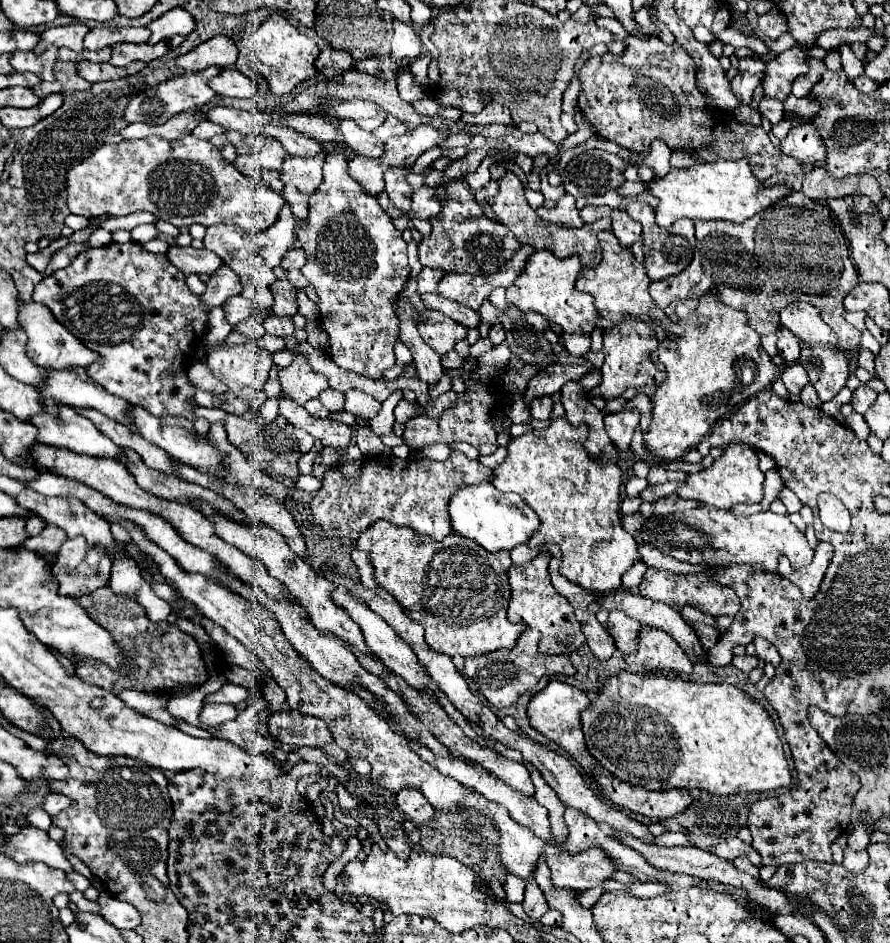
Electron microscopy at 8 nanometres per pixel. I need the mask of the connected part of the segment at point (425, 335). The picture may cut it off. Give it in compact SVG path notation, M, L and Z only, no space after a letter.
M428 311L426 321L420 323L418 331L420 331L420 337L424 339L424 343L428 343L428 347L432 347L438 355L444 355L444 353L452 351L456 341L466 337L468 327L456 323L450 317L444 317L438 311Z

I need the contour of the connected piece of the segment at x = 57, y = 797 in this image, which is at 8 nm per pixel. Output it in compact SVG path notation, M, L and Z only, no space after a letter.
M48 793L42 809L44 809L50 817L56 817L60 811L64 811L64 809L68 809L68 807L72 807L72 805L74 805L74 801L72 801L70 797L60 795L60 793Z

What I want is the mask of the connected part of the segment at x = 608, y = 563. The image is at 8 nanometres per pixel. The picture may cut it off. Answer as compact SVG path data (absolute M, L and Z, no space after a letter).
M566 417L552 419L548 427L532 429L510 441L508 457L494 469L492 483L504 493L518 493L540 517L542 527L532 535L527 546L537 548L548 542L558 543L562 549L560 573L582 589L594 595L604 595L616 591L622 585L622 575L632 567L632 563L640 561L640 555L636 551L638 543L620 525L622 469L618 463L602 463L600 459L592 459L584 449L586 439L588 429L584 425L574 427L566 421Z

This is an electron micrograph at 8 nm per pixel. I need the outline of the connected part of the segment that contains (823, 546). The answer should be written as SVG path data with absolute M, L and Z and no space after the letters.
M818 543L814 561L802 569L792 569L788 559L780 557L780 575L784 575L784 579L796 583L796 587L802 591L802 595L806 599L812 599L816 595L816 591L820 589L820 583L826 575L832 555L834 555L834 549L830 543Z

